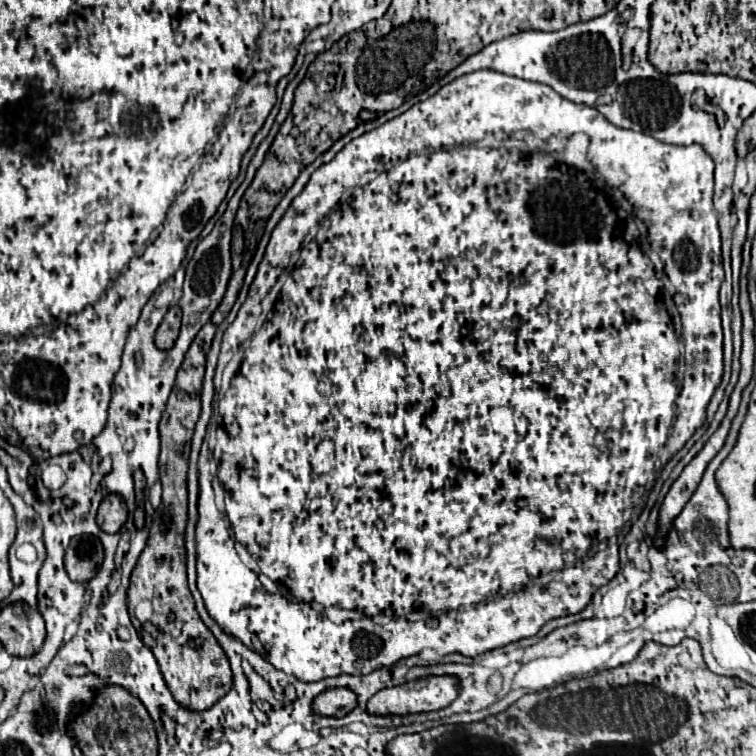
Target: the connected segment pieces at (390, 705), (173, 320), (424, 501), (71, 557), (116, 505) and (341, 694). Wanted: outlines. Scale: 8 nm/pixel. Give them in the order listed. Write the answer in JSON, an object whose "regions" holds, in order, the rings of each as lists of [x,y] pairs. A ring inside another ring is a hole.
{"regions":[[[[428,676],[402,686],[376,692],[368,700],[368,714],[408,716],[446,708],[458,696],[458,684],[452,676]]],[[[170,306],[170,310],[166,312],[162,324],[156,330],[156,346],[160,350],[168,350],[172,348],[172,344],[176,342],[176,336],[180,334],[180,308],[178,306]]],[[[478,70],[478,72],[472,72],[472,74],[466,74],[466,76],[460,76],[460,78],[456,78],[456,80],[454,80],[454,82],[450,82],[450,84],[446,84],[446,86],[442,86],[442,88],[440,88],[440,90],[438,90],[438,92],[436,92],[436,94],[434,94],[434,96],[430,96],[430,98],[428,98],[428,100],[424,100],[424,102],[418,102],[418,104],[414,104],[414,106],[412,106],[412,108],[410,108],[410,110],[408,110],[408,112],[404,112],[404,114],[400,114],[400,116],[396,116],[396,118],[392,118],[392,120],[390,120],[390,122],[386,122],[386,124],[382,124],[382,126],[380,126],[380,128],[374,128],[374,130],[370,130],[370,132],[366,132],[366,134],[362,134],[362,136],[360,136],[360,138],[354,138],[354,140],[352,140],[352,142],[348,142],[348,144],[346,144],[346,146],[344,146],[344,148],[342,148],[342,150],[340,150],[340,152],[338,152],[338,154],[336,154],[336,156],[334,156],[334,160],[330,160],[330,162],[328,162],[328,164],[322,164],[322,166],[320,166],[320,168],[318,168],[318,170],[316,170],[316,172],[314,172],[314,174],[312,174],[312,176],[310,176],[310,182],[308,182],[308,184],[306,184],[306,188],[304,188],[304,192],[300,192],[300,196],[296,196],[296,200],[292,200],[292,204],[290,204],[290,208],[288,208],[288,212],[286,212],[286,214],[284,214],[284,216],[282,216],[282,220],[280,220],[280,224],[276,224],[276,228],[274,228],[274,232],[272,232],[272,236],[270,236],[270,242],[268,242],[268,245],[267,245],[267,247],[266,247],[266,254],[264,254],[264,258],[262,258],[262,262],[260,262],[260,264],[259,264],[259,266],[258,266],[258,270],[257,270],[257,273],[256,273],[256,276],[255,276],[255,278],[254,278],[254,280],[253,280],[253,282],[252,282],[252,284],[251,284],[251,286],[250,286],[250,288],[252,288],[252,289],[254,289],[254,288],[259,288],[259,289],[260,289],[260,300],[262,300],[262,298],[264,298],[264,296],[266,296],[266,294],[268,294],[268,292],[270,292],[270,290],[272,290],[272,288],[274,288],[274,284],[276,284],[276,282],[278,282],[278,278],[280,278],[280,274],[282,274],[282,272],[286,272],[286,270],[288,270],[288,268],[292,268],[292,270],[290,270],[290,272],[288,272],[288,278],[286,278],[286,282],[284,282],[284,286],[282,286],[282,290],[280,290],[280,294],[278,294],[278,298],[276,298],[276,302],[274,302],[274,306],[272,306],[272,310],[270,310],[270,314],[268,314],[268,318],[266,318],[266,322],[264,322],[264,324],[262,324],[262,328],[260,328],[260,330],[258,330],[258,332],[256,332],[256,334],[254,334],[254,338],[252,338],[252,342],[250,342],[250,348],[248,348],[248,350],[246,350],[246,354],[244,354],[244,362],[242,362],[242,366],[240,366],[240,370],[238,370],[238,374],[236,374],[236,376],[234,376],[234,378],[232,378],[232,388],[228,388],[228,392],[226,392],[226,394],[224,394],[224,398],[220,398],[220,402],[218,402],[218,410],[220,410],[220,416],[222,416],[222,425],[221,425],[221,426],[220,426],[220,427],[219,427],[219,428],[217,428],[217,431],[216,431],[216,438],[217,438],[217,444],[216,444],[216,447],[215,447],[215,450],[214,450],[214,458],[215,458],[215,459],[216,459],[216,462],[218,462],[218,480],[220,480],[220,484],[222,484],[222,488],[224,488],[224,496],[226,496],[226,500],[224,500],[224,502],[226,502],[226,514],[228,514],[228,520],[230,520],[230,524],[232,524],[232,530],[234,530],[234,536],[236,536],[236,540],[238,540],[238,542],[240,542],[240,544],[238,544],[238,543],[237,543],[237,541],[236,541],[236,540],[235,540],[235,550],[234,550],[234,540],[232,540],[232,538],[233,538],[233,537],[232,537],[232,535],[231,535],[231,538],[230,538],[230,532],[228,532],[228,526],[226,526],[226,520],[224,520],[224,516],[225,516],[225,517],[226,517],[226,515],[225,515],[225,514],[224,514],[224,511],[223,511],[223,512],[222,512],[222,511],[221,511],[221,510],[218,510],[218,508],[216,508],[216,504],[214,504],[214,496],[215,496],[215,494],[214,494],[214,490],[213,490],[213,486],[212,486],[212,472],[211,472],[211,465],[212,465],[212,462],[213,462],[213,457],[212,457],[212,453],[211,453],[211,451],[210,451],[210,448],[209,448],[209,445],[208,445],[208,443],[207,443],[207,442],[206,442],[206,441],[204,441],[204,442],[203,442],[203,444],[202,444],[202,447],[201,447],[201,450],[200,450],[200,454],[199,454],[199,458],[198,458],[198,484],[199,484],[199,498],[198,498],[198,506],[197,506],[197,508],[198,508],[198,514],[199,514],[199,517],[198,517],[198,521],[197,521],[197,524],[196,524],[196,529],[195,529],[195,540],[196,540],[196,552],[197,552],[197,558],[196,558],[196,570],[197,570],[197,588],[198,588],[198,590],[199,590],[199,592],[200,592],[200,594],[202,594],[202,598],[204,598],[204,604],[206,604],[206,610],[208,610],[208,614],[210,614],[210,616],[212,616],[212,618],[214,618],[214,620],[216,620],[216,624],[220,624],[220,628],[222,628],[222,630],[224,630],[224,632],[228,632],[228,636],[232,636],[232,638],[236,638],[236,640],[240,640],[240,642],[242,642],[242,644],[244,644],[244,646],[248,646],[248,648],[252,648],[252,636],[256,636],[256,638],[258,638],[258,640],[260,640],[260,642],[262,642],[262,646],[264,646],[264,652],[266,652],[266,658],[268,658],[268,662],[270,662],[270,664],[272,664],[272,666],[274,666],[274,668],[276,668],[276,670],[282,670],[282,672],[286,672],[286,674],[292,674],[292,676],[296,676],[296,678],[298,678],[298,680],[302,680],[302,682],[316,682],[316,680],[324,680],[324,678],[326,678],[326,676],[328,676],[328,678],[330,678],[330,676],[340,676],[340,674],[352,674],[352,676],[358,676],[358,674],[370,674],[370,672],[374,672],[374,670],[380,670],[380,668],[388,668],[388,666],[394,666],[394,664],[396,664],[396,662],[400,662],[400,660],[404,660],[404,658],[410,658],[410,656],[416,656],[416,654],[420,654],[420,652],[422,652],[422,650],[424,650],[424,648],[432,648],[432,650],[436,650],[436,652],[438,652],[438,654],[440,654],[440,656],[446,656],[446,654],[452,654],[452,652],[458,652],[458,654],[464,654],[464,656],[472,656],[472,658],[474,658],[474,656],[478,656],[478,654],[484,654],[484,652],[490,652],[490,650],[494,650],[494,648],[500,648],[500,646],[506,646],[506,644],[512,644],[512,642],[518,642],[518,640],[522,640],[522,638],[530,638],[530,636],[534,636],[534,634],[538,634],[538,630],[540,630],[540,628],[542,628],[542,626],[544,626],[544,624],[546,624],[546,622],[550,622],[550,620],[554,620],[554,618],[560,618],[560,616],[568,616],[568,614],[578,614],[578,612],[582,612],[582,610],[584,610],[584,608],[586,608],[586,604],[588,604],[588,602],[590,602],[590,600],[592,600],[592,596],[594,596],[594,592],[596,592],[596,590],[598,590],[598,588],[602,588],[602,586],[606,586],[606,584],[608,584],[608,582],[610,582],[610,580],[612,580],[612,578],[614,578],[614,576],[616,576],[616,574],[618,574],[618,570],[620,570],[620,564],[618,564],[618,546],[610,546],[610,542],[608,542],[608,540],[610,540],[610,538],[612,538],[612,536],[616,536],[616,532],[618,532],[618,530],[620,530],[620,528],[622,528],[622,526],[624,526],[624,524],[626,524],[626,522],[628,522],[628,520],[630,520],[630,516],[632,516],[632,512],[634,512],[634,508],[636,508],[636,506],[638,506],[638,504],[640,504],[640,498],[642,498],[642,496],[644,496],[644,494],[646,494],[646,484],[648,484],[648,478],[650,478],[650,476],[652,476],[652,474],[654,474],[654,462],[656,462],[656,460],[658,460],[658,450],[660,450],[660,448],[662,448],[662,446],[664,446],[664,444],[666,444],[666,428],[670,428],[670,424],[672,424],[672,412],[674,412],[674,400],[676,400],[676,392],[678,392],[678,380],[676,380],[676,374],[678,374],[678,358],[680,358],[680,340],[678,340],[678,344],[676,344],[676,332],[674,332],[674,324],[672,324],[672,318],[670,318],[670,314],[668,314],[668,310],[666,310],[666,300],[664,300],[664,296],[662,296],[662,282],[660,282],[660,280],[658,280],[658,278],[656,278],[656,270],[652,270],[652,260],[650,260],[650,258],[648,258],[648,254],[646,254],[646,252],[648,252],[648,244],[650,244],[650,248],[652,248],[652,250],[654,250],[654,252],[658,252],[658,256],[660,256],[660,260],[662,260],[662,264],[664,264],[664,272],[666,272],[666,276],[668,276],[668,278],[670,278],[670,282],[672,282],[672,284],[674,284],[674,288],[676,288],[676,294],[674,294],[674,304],[676,304],[676,308],[678,308],[678,312],[680,312],[680,318],[682,318],[682,342],[684,342],[684,354],[686,354],[686,372],[684,372],[684,376],[704,376],[704,404],[708,404],[708,402],[710,402],[710,398],[712,398],[712,394],[714,394],[714,392],[716,392],[716,388],[718,388],[718,386],[720,386],[720,378],[722,378],[722,375],[723,375],[723,368],[724,368],[724,365],[723,365],[723,330],[722,330],[722,324],[721,324],[721,316],[720,316],[720,314],[721,314],[721,307],[720,307],[720,306],[721,306],[721,305],[720,305],[720,302],[718,302],[718,290],[720,290],[720,286],[721,286],[721,284],[722,284],[722,280],[724,280],[724,270],[722,270],[722,256],[720,256],[720,255],[721,255],[721,239],[720,239],[720,238],[721,238],[721,236],[720,236],[720,232],[718,232],[718,218],[717,218],[717,212],[714,212],[714,206],[712,206],[712,192],[714,192],[714,162],[712,162],[712,160],[710,160],[710,158],[708,158],[708,154],[706,154],[706,152],[704,152],[704,150],[702,150],[702,146],[700,146],[700,144],[690,144],[690,146],[674,146],[674,144],[662,144],[662,142],[658,142],[658,140],[654,140],[654,138],[652,138],[652,136],[646,136],[646,134],[642,134],[642,132],[634,132],[634,130],[624,130],[624,128],[616,128],[616,126],[614,126],[614,124],[610,124],[610,122],[608,122],[608,120],[606,120],[606,118],[604,118],[604,116],[602,116],[602,114],[600,114],[600,112],[598,112],[598,110],[590,110],[590,108],[588,108],[588,106],[584,106],[584,104],[574,104],[574,102],[570,102],[570,100],[566,100],[566,98],[562,98],[562,96],[560,96],[560,94],[556,94],[556,92],[554,92],[554,90],[552,90],[552,88],[550,88],[550,86],[546,86],[546,84],[538,84],[538,82],[528,82],[528,80],[522,80],[522,78],[516,78],[516,80],[508,80],[508,76],[504,76],[504,74],[500,74],[500,72],[484,72],[484,70]],[[574,132],[584,132],[584,134],[588,134],[588,136],[590,136],[590,144],[600,144],[600,156],[616,156],[616,174],[614,174],[614,172],[610,172],[610,174],[612,174],[612,176],[618,176],[618,184],[610,184],[610,180],[608,180],[608,176],[610,176],[610,174],[606,174],[606,168],[604,168],[604,170],[602,170],[602,172],[604,172],[604,178],[606,178],[606,180],[604,180],[604,178],[602,178],[602,176],[598,176],[598,174],[596,174],[596,172],[594,172],[594,170],[580,170],[580,168],[574,168],[574,166],[568,166],[568,164],[564,164],[564,166],[562,166],[562,170],[564,170],[564,174],[566,174],[566,180],[560,180],[560,176],[556,176],[556,180],[552,180],[552,156],[548,156],[548,154],[550,154],[550,152],[556,152],[556,150],[562,150],[562,148],[564,148],[564,144],[566,144],[566,140],[568,140],[568,138],[570,138],[570,136],[572,136],[572,134],[574,134]],[[622,184],[636,184],[636,188],[644,188],[644,192],[636,192],[636,196],[628,196],[628,200],[626,200],[626,196],[624,196],[624,194],[622,194],[622,192],[620,192],[620,190],[622,190]],[[316,216],[318,216],[318,230],[316,230],[316,236],[314,236],[314,238],[312,238],[312,240],[310,240],[310,242],[308,242],[308,244],[306,244],[306,246],[302,246],[302,242],[304,242],[304,238],[306,238],[306,236],[308,236],[308,234],[310,234],[310,232],[312,232],[312,230],[314,230],[314,228],[316,228]],[[638,228],[640,228],[640,230],[642,230],[642,232],[644,232],[644,234],[646,234],[646,240],[648,240],[648,244],[642,244],[642,242],[640,242],[640,230],[638,230]],[[312,604],[318,604],[318,606],[324,606],[324,608],[326,608],[326,606],[338,606],[338,608],[342,608],[342,610],[352,610],[352,612],[358,612],[358,614],[362,614],[362,618],[360,618],[360,620],[346,620],[346,622],[342,622],[342,624],[334,624],[334,622],[330,622],[330,620],[328,620],[328,618],[326,618],[326,614],[324,614],[324,612],[318,612],[318,610],[314,610],[314,608],[312,608]],[[410,612],[442,612],[442,614],[440,614],[440,616],[438,616],[438,626],[436,626],[436,628],[428,628],[428,626],[426,626],[426,622],[424,622],[424,620],[416,620],[416,622],[410,622],[410,620],[406,620],[406,618],[404,618],[404,614],[410,614]]],[[[78,536],[72,538],[66,550],[66,572],[72,580],[86,584],[98,572],[104,560],[104,548],[98,538],[94,536]]],[[[108,494],[98,508],[98,526],[108,534],[116,534],[126,524],[126,520],[128,508],[124,498],[118,494]]],[[[334,688],[322,692],[314,702],[312,710],[318,716],[332,716],[332,718],[344,718],[348,712],[356,708],[356,694],[348,688]]]]}

